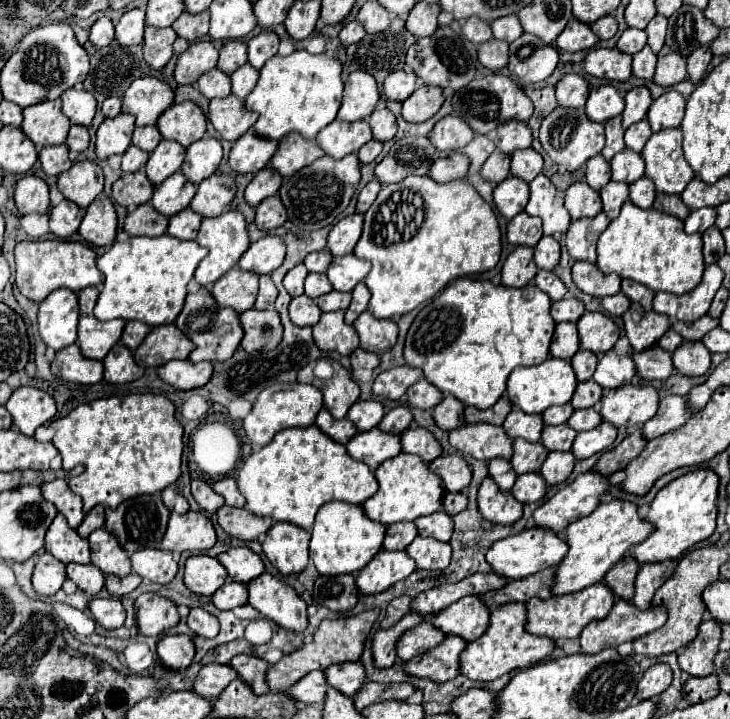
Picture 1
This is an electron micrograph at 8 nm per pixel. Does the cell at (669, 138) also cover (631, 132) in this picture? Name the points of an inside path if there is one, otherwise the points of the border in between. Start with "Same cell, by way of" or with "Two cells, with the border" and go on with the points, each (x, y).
Two cells, with the border (641, 152), (644, 148), (644, 145), (646, 145), (646, 143), (648, 142), (648, 139), (650, 139), (650, 137), (652, 136), (653, 132)

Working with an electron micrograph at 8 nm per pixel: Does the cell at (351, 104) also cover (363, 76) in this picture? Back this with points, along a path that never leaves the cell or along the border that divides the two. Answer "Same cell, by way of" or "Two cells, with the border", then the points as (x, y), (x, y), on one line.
Same cell, by way of (360, 90)

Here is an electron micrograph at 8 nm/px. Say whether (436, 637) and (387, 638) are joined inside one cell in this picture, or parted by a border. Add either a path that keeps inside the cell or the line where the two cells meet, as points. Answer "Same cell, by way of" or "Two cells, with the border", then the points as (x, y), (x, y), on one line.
Two cells, with the border (398, 661), (395, 648), (398, 639), (402, 636), (402, 633), (404, 631), (407, 631), (409, 628), (415, 627), (416, 625), (423, 623), (425, 620)

